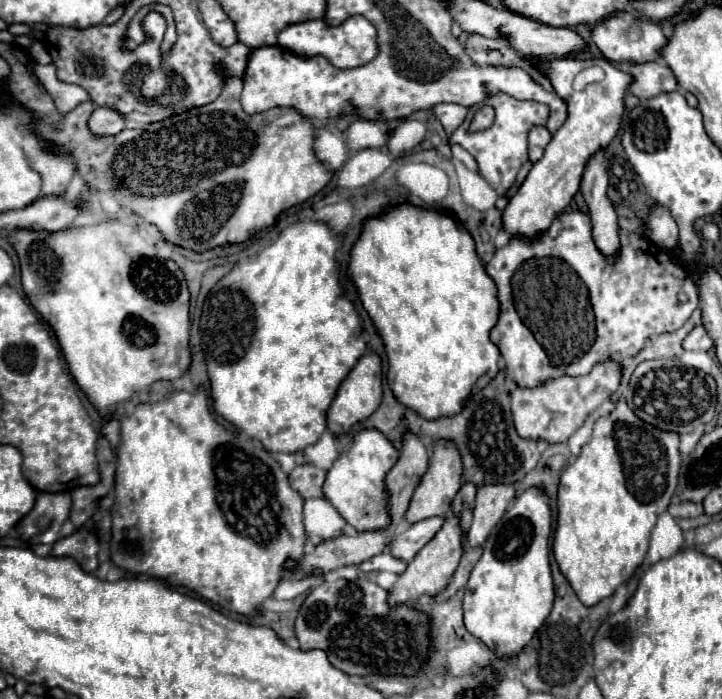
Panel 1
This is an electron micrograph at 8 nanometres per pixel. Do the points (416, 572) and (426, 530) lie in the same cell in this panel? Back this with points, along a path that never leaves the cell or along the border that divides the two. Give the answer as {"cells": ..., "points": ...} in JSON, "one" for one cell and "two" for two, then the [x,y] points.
{"cells":"two","points":[[407,563],[411,562],[416,557],[416,554],[430,540],[434,539],[434,536],[443,528],[446,517]]}

